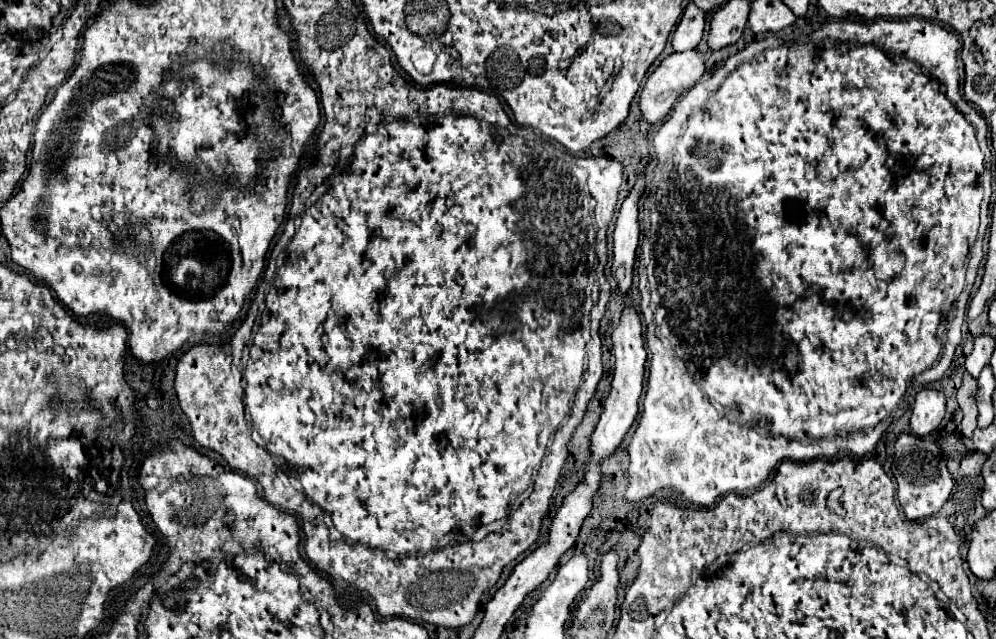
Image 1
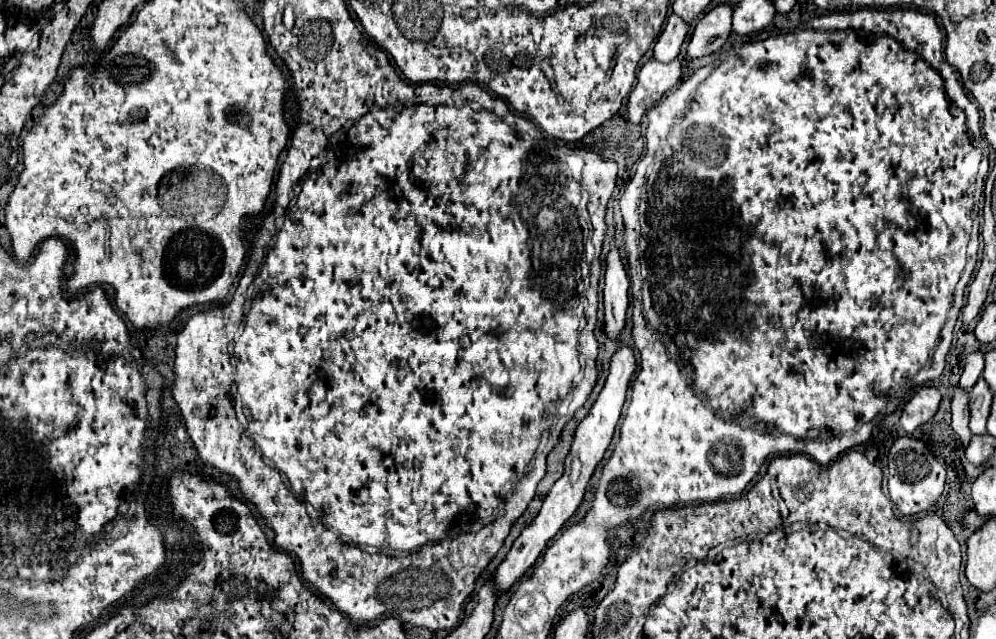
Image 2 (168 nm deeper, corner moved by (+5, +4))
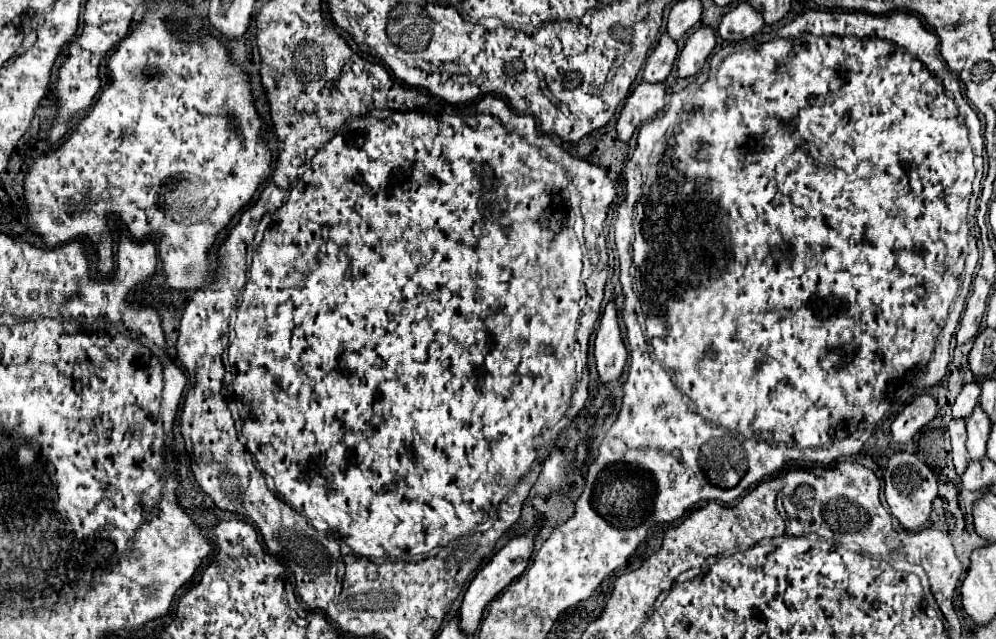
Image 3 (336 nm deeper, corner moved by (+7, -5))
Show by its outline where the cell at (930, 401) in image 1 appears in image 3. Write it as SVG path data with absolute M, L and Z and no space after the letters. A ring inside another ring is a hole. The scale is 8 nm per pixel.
M932 395L916 397L892 423L892 435L896 443L908 443L918 429L936 417L938 405Z

